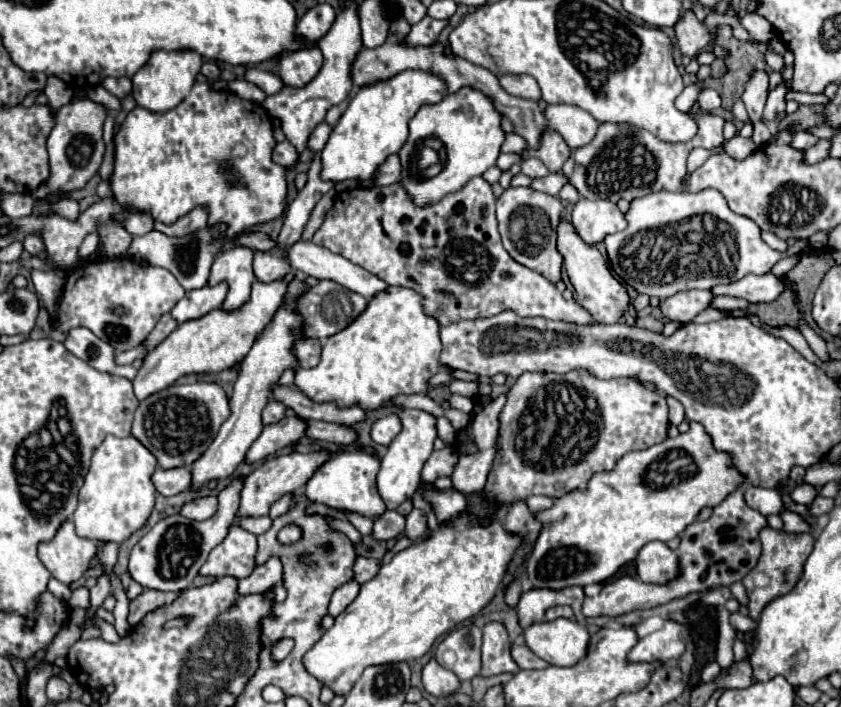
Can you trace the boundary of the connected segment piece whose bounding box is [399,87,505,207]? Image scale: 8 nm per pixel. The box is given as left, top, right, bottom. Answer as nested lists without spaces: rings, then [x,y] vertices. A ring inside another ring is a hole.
[[[463,87],[461,91],[447,95],[441,103],[423,105],[419,113],[409,121],[409,137],[399,151],[399,159],[401,159],[401,181],[399,183],[403,185],[403,189],[407,191],[407,195],[417,207],[435,205],[445,195],[463,189],[469,179],[479,177],[489,167],[493,167],[499,157],[499,147],[503,139],[505,139],[505,133],[501,131],[501,115],[499,111],[495,111],[495,107],[491,107],[491,99],[487,99],[485,95],[479,95],[479,91],[471,91],[471,87]],[[465,105],[473,109],[471,117],[463,115]],[[427,137],[439,139],[447,151],[443,169],[431,179],[425,179],[425,173],[415,169],[419,161],[417,145]]]

